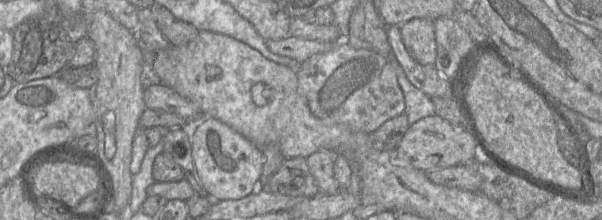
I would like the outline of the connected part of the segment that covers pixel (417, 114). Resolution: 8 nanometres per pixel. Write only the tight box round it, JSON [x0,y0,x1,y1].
[388,51,435,125]

